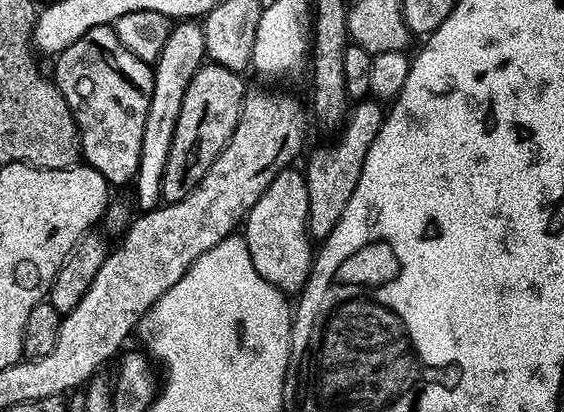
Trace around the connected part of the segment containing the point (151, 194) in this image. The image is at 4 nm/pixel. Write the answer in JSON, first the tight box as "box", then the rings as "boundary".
{"box":[134,20,205,211],"boundary":[[[180,20],[173,25],[166,40],[166,48],[162,48],[162,56],[158,56],[154,64],[150,112],[146,112],[146,128],[142,132],[142,152],[134,179],[136,202],[140,205],[141,211],[155,210],[161,205],[160,189],[166,172],[166,160],[170,156],[170,144],[174,140],[174,128],[178,124],[178,112],[182,112],[182,96],[186,96],[190,80],[194,80],[200,67],[205,65],[205,48],[203,25],[196,20]]]}

